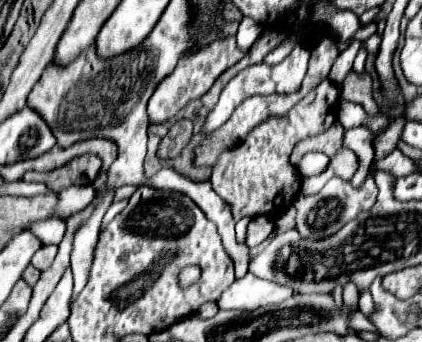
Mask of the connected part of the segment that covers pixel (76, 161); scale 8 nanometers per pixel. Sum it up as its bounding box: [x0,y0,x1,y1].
[23,154,101,192]

